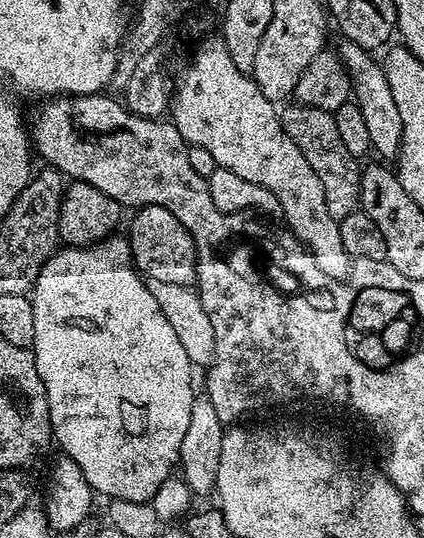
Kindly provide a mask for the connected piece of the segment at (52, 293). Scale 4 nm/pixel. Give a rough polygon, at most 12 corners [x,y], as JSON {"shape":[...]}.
{"shape":[[124,237],[31,297],[51,428],[106,499],[149,502],[193,373]]}

